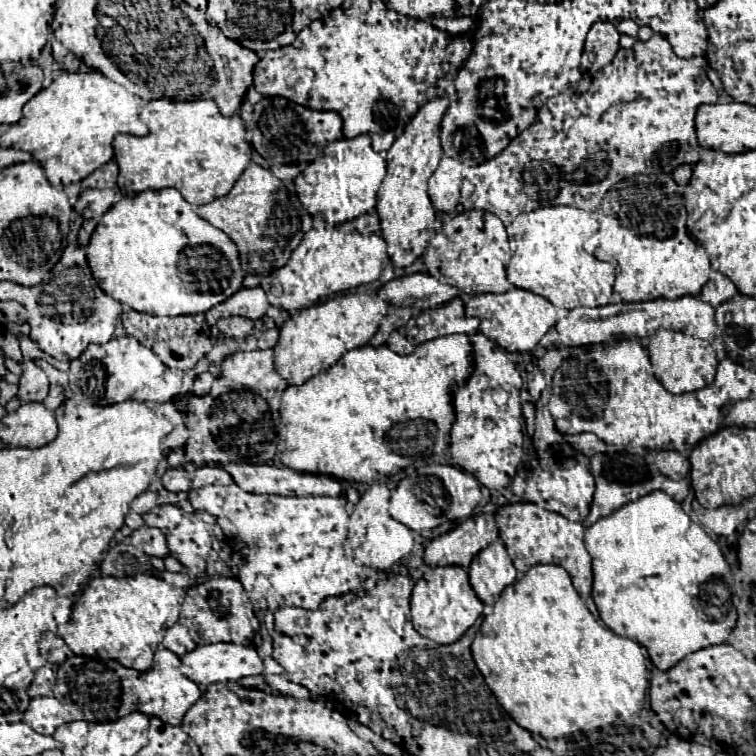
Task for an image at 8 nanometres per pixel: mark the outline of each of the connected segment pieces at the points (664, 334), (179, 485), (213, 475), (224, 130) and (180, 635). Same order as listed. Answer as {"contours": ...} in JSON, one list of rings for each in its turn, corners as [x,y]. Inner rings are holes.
{"contours":[[[[661,330],[651,338],[649,356],[651,356],[651,364],[653,364],[657,378],[673,394],[695,392],[701,388],[711,388],[715,384],[719,356],[713,350],[711,342],[707,342],[707,340],[689,338],[689,336],[683,336],[681,332]]],[[[169,468],[167,470],[167,488],[171,492],[187,492],[191,488],[193,474],[185,468]]],[[[205,464],[195,470],[199,486],[209,486],[209,484],[231,484],[233,478],[225,470],[225,466],[215,466],[215,464]]],[[[149,100],[141,106],[141,118],[149,126],[147,136],[115,136],[115,152],[119,154],[125,190],[177,188],[191,204],[199,206],[225,196],[251,160],[253,146],[247,126],[239,116],[223,114],[211,100]]],[[[175,624],[165,632],[165,646],[177,656],[183,656],[195,648],[195,642],[191,640],[189,630],[185,630],[183,624]]]]}

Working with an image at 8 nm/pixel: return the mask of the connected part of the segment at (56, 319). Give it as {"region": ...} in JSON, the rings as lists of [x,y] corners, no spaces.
{"region":[[[76,221],[71,227],[65,254],[61,256],[57,266],[43,278],[43,282],[39,286],[17,288],[19,304],[29,310],[29,338],[37,342],[43,354],[55,356],[59,360],[77,358],[91,342],[107,342],[117,328],[119,304],[105,292],[103,284],[93,272],[93,266],[89,266],[89,258],[77,246],[76,238],[83,222]]]}

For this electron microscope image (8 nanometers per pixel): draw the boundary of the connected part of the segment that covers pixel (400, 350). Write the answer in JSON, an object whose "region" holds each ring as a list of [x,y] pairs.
{"region":[[[395,332],[395,334],[389,338],[389,346],[391,346],[391,350],[397,352],[397,354],[409,354],[409,352],[413,352],[413,348],[415,348],[413,340],[407,338],[403,332]]]}

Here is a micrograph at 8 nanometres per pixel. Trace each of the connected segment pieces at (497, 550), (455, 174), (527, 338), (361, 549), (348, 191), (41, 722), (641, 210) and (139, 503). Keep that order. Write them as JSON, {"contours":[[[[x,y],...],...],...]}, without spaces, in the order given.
{"contours":[[[[497,542],[477,552],[467,574],[477,598],[481,598],[481,602],[485,604],[493,604],[501,590],[515,582],[517,570],[513,566],[513,560],[505,552],[505,546]]],[[[443,156],[435,174],[429,178],[429,194],[437,211],[454,214],[460,204],[461,182],[465,178],[465,164],[457,158]]],[[[511,288],[501,294],[475,294],[465,300],[465,314],[481,318],[481,334],[485,334],[489,340],[497,342],[507,352],[525,352],[531,350],[549,330],[555,326],[557,320],[557,306],[553,306],[543,296],[523,290],[523,288]]],[[[385,486],[369,488],[357,502],[355,510],[351,512],[351,528],[349,538],[345,542],[345,556],[351,558],[357,566],[367,568],[371,572],[388,570],[397,563],[403,554],[407,554],[413,546],[411,530],[393,520],[389,514],[389,490]]],[[[363,134],[357,138],[341,138],[329,144],[325,154],[295,178],[295,184],[313,216],[327,220],[329,224],[343,224],[373,208],[377,188],[383,178],[385,158],[371,146],[371,138]]],[[[35,696],[29,702],[29,724],[35,732],[55,734],[65,722],[67,708],[55,696]]],[[[637,174],[617,182],[605,194],[599,210],[599,230],[585,238],[583,248],[599,260],[615,260],[619,266],[615,290],[623,302],[641,302],[649,298],[679,298],[683,294],[697,296],[709,280],[711,260],[701,242],[695,242],[687,232],[687,208],[683,198],[683,184],[671,174]]],[[[145,490],[145,492],[133,502],[133,510],[141,512],[141,514],[147,514],[149,510],[153,510],[156,506],[158,506],[158,494],[151,490]]]]}

